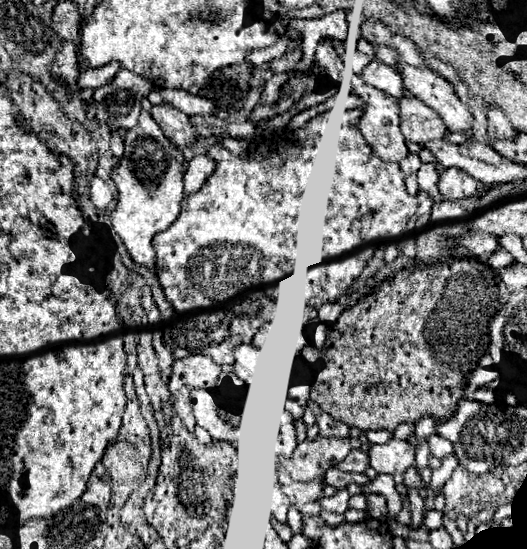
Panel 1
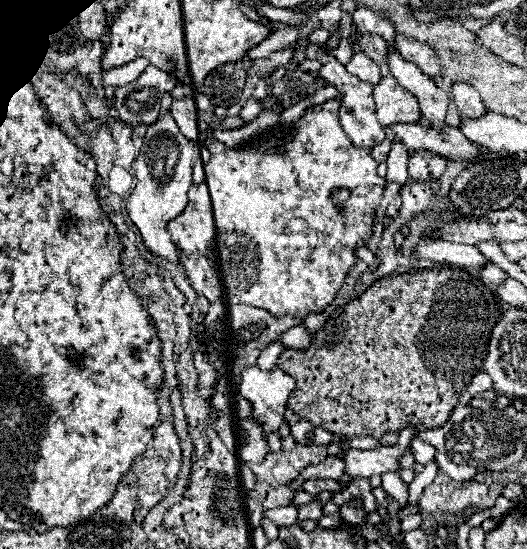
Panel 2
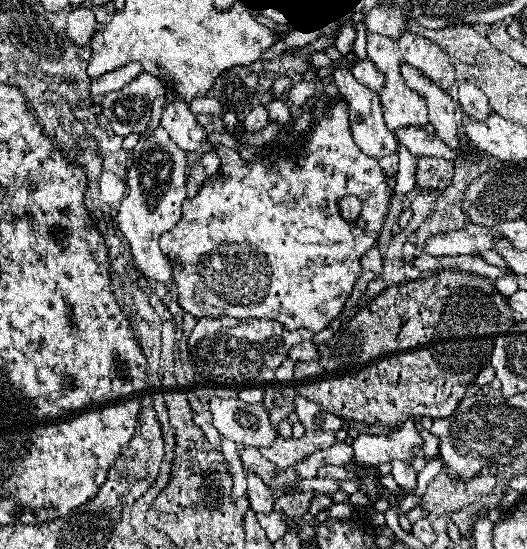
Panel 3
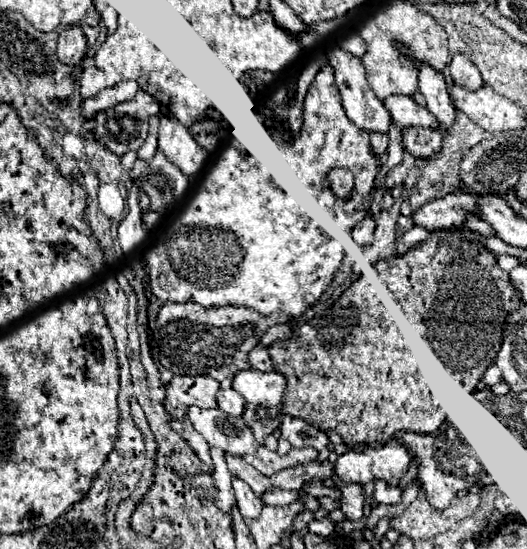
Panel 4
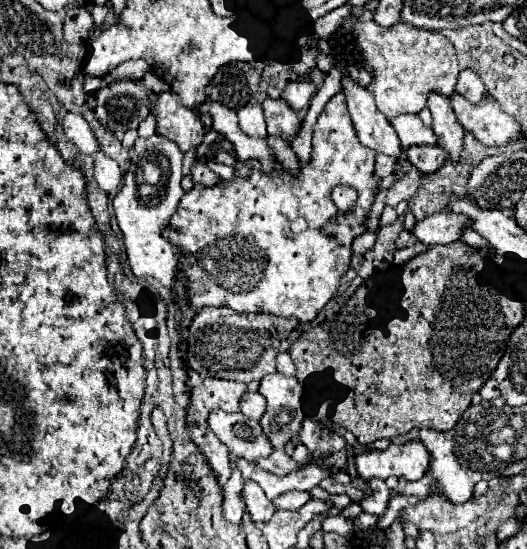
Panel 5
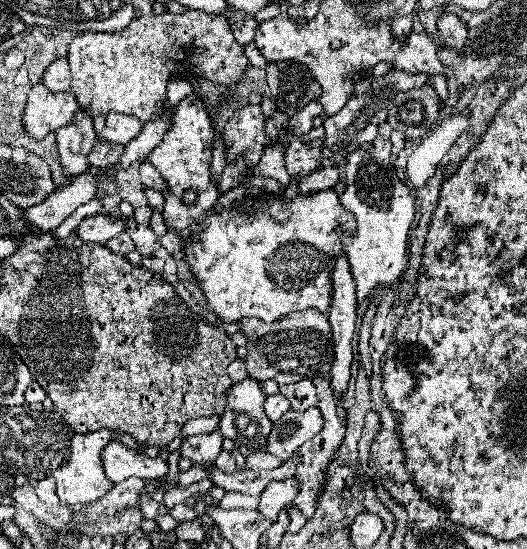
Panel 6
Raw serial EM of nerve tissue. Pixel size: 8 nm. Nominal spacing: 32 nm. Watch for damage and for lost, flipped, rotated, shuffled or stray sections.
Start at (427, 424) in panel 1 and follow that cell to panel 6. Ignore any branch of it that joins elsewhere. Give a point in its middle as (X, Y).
(119, 462)

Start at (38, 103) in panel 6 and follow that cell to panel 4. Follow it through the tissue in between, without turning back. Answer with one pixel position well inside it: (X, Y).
(486, 109)

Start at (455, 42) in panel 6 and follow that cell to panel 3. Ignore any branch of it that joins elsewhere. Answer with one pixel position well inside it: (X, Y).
(82, 24)

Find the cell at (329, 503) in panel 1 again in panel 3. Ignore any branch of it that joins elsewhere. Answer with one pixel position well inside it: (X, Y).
(322, 502)

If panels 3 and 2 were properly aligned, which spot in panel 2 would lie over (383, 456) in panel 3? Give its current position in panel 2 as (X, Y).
(374, 469)

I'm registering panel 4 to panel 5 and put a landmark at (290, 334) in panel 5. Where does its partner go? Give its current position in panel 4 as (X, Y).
(269, 331)

